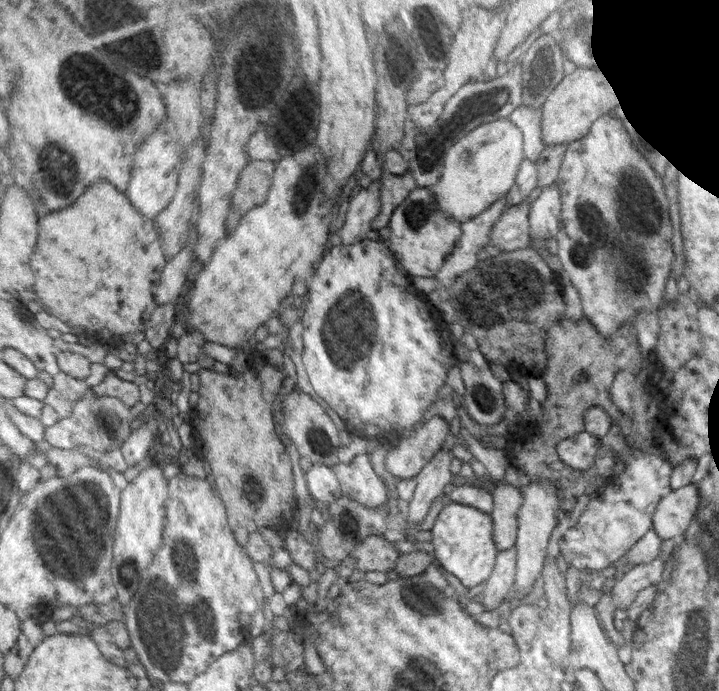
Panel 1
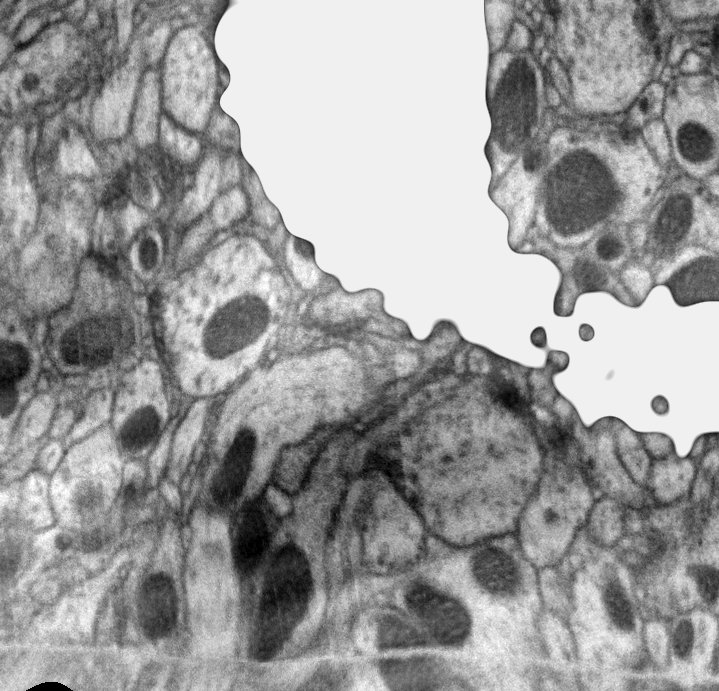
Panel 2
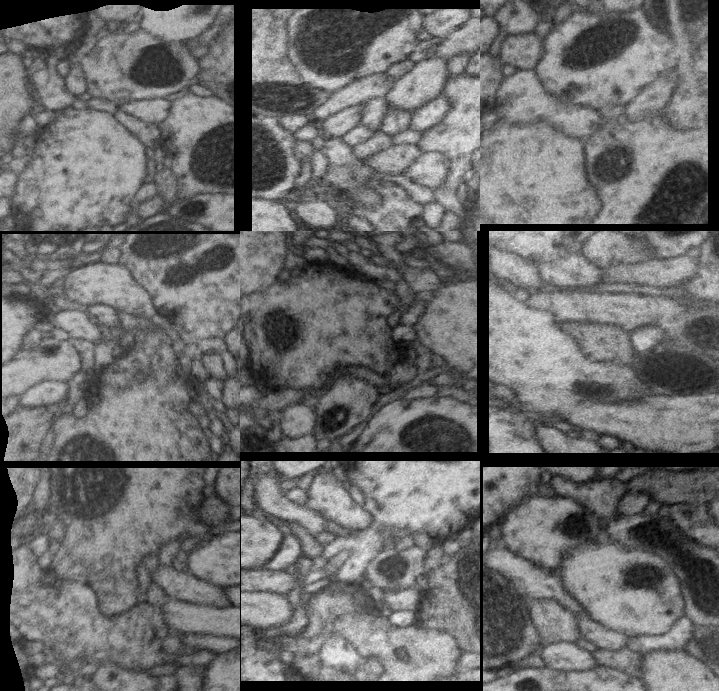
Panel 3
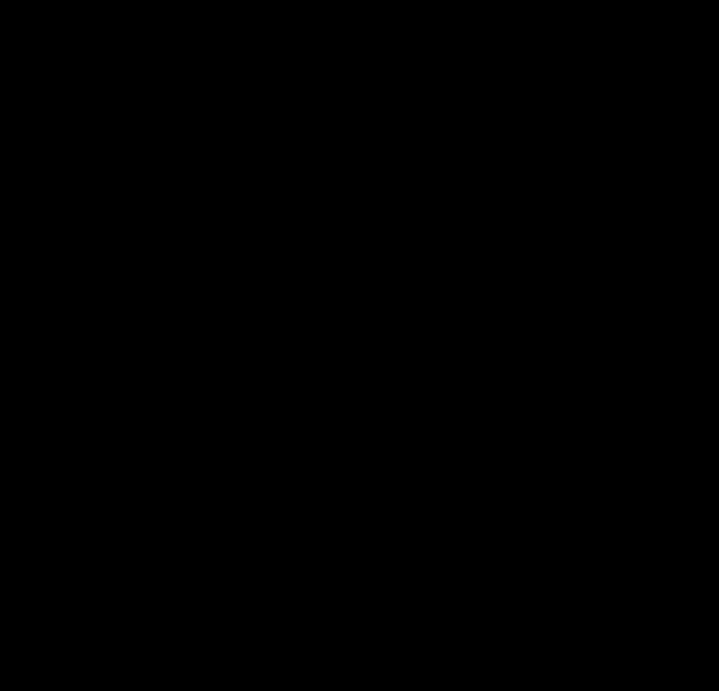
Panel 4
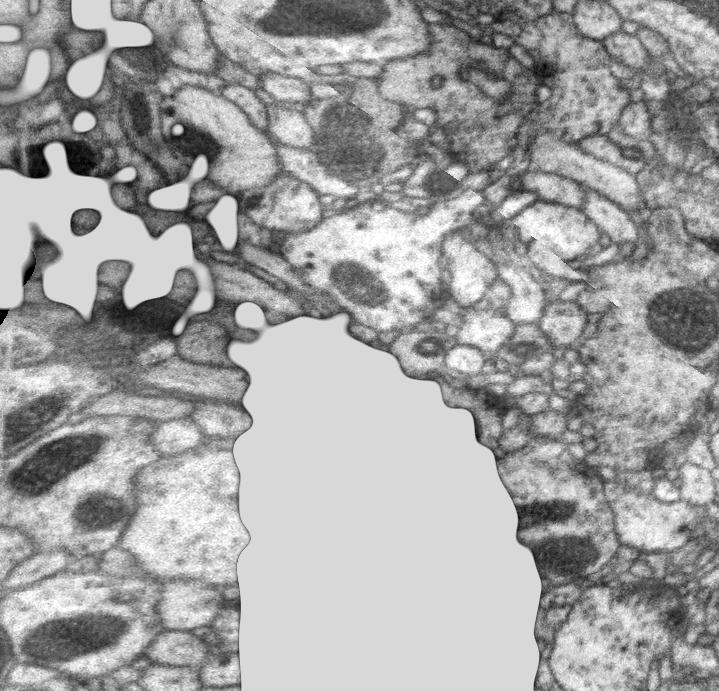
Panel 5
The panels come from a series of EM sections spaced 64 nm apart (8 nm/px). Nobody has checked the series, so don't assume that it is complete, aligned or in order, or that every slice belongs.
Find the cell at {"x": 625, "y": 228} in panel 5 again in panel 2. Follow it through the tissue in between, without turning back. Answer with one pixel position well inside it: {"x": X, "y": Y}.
{"x": 153, "y": 43}

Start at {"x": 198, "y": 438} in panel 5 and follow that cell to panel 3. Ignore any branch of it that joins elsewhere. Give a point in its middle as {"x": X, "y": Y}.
{"x": 605, "y": 246}

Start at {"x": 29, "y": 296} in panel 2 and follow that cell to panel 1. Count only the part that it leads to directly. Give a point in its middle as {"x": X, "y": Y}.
{"x": 582, "y": 366}

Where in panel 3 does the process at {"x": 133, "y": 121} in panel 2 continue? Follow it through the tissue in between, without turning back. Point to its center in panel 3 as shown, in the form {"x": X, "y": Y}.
{"x": 258, "y": 579}

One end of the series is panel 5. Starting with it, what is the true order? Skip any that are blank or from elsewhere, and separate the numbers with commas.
5, 3, 1, 2

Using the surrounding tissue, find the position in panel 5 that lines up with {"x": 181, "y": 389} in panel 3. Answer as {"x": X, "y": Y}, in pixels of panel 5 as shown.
{"x": 600, "y": 403}

